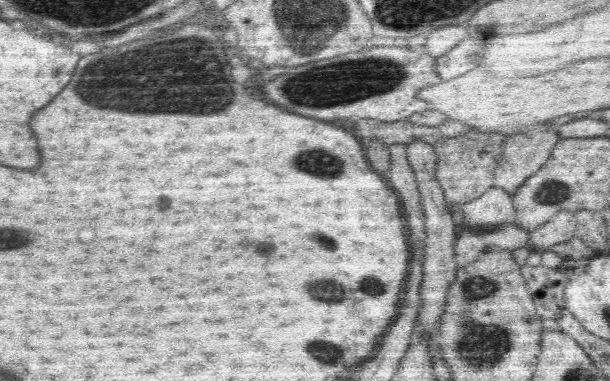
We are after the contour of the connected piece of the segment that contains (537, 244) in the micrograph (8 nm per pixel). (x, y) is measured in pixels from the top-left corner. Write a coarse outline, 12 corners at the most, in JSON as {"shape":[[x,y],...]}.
{"shape":[[558,212],[529,231],[530,248],[546,251],[576,235],[575,213]]}

